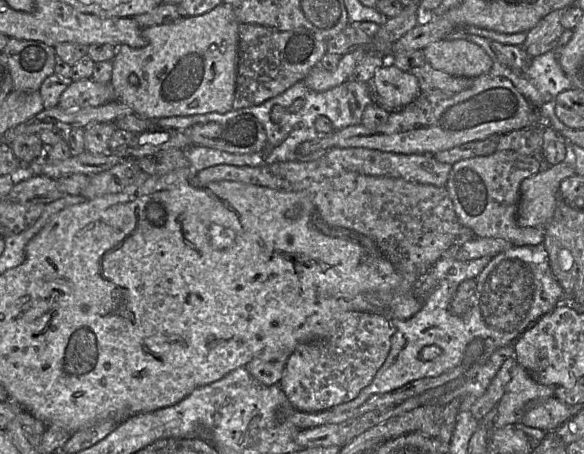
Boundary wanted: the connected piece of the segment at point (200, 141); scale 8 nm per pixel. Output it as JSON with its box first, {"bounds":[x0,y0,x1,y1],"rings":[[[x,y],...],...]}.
{"bounds":[183,115,267,154],"rings":[[[240,115],[226,123],[209,122],[183,130],[191,145],[235,154],[257,153],[267,144],[267,134],[252,115]]]}

